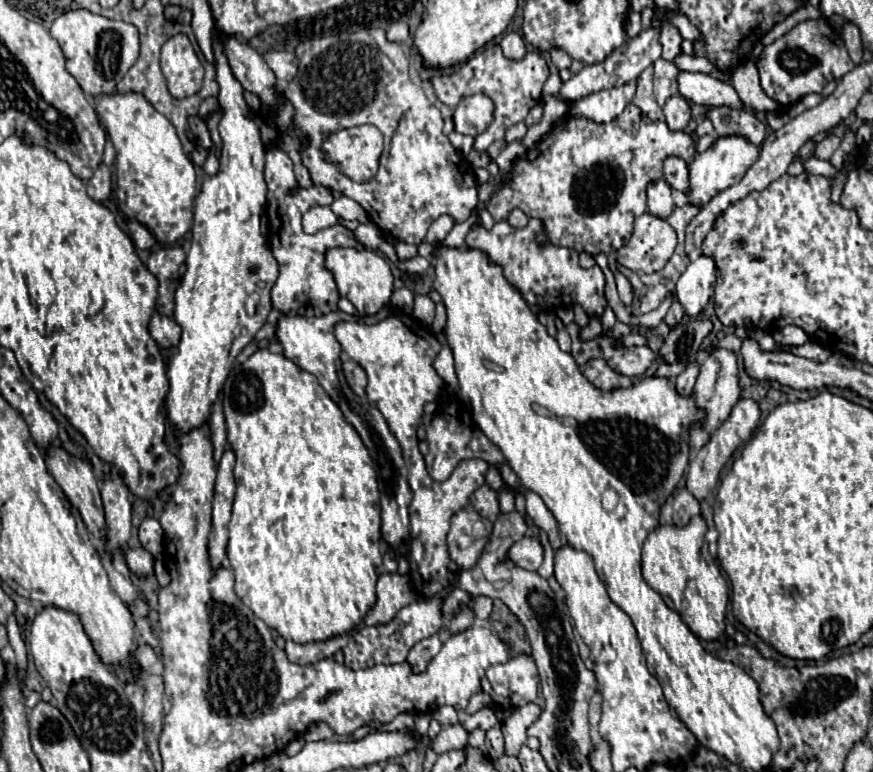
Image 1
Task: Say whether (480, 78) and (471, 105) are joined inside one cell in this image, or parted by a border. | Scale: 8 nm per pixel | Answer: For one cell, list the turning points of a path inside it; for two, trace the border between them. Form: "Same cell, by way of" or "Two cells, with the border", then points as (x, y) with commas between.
Two cells, with the border (453, 111), (457, 108), (462, 98), (475, 93), (485, 94), (485, 97), (492, 100), (494, 105), (493, 122), (482, 135), (475, 137)

